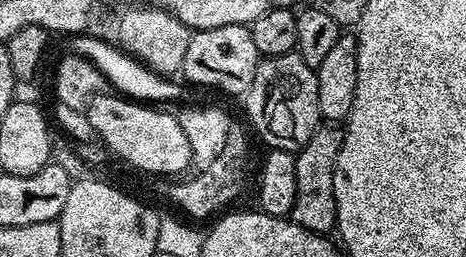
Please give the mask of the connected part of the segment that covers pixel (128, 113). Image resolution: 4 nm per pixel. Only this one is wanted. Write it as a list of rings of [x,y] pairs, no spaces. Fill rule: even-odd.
[[[114,93],[98,95],[85,109],[88,121],[95,136],[106,142],[110,151],[115,151],[124,162],[138,171],[147,171],[150,175],[178,177],[192,167],[188,137],[180,129],[177,118],[166,111],[153,111],[150,105],[119,97]]]

